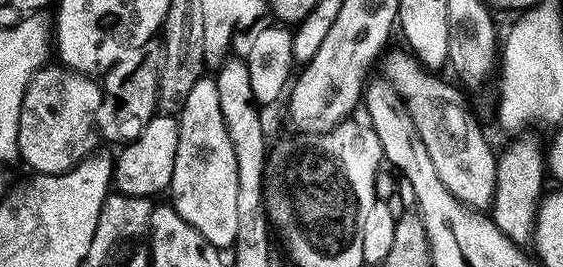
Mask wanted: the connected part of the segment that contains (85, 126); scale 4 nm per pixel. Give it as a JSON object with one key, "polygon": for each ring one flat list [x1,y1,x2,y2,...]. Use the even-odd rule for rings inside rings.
{"polygon":[[57,66,57,90,49,98,49,108,43,108,41,136,19,136,22,163,27,163,32,173,56,176,68,172,96,151,95,111,103,93,100,85,91,80,94,79,90,75]]}

